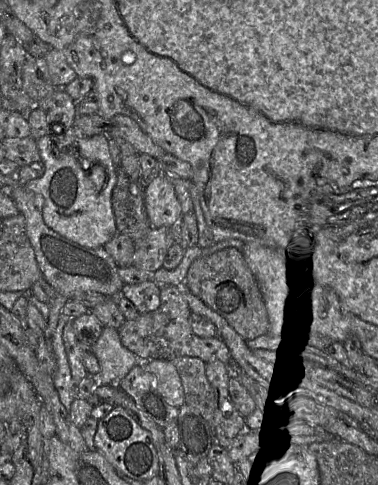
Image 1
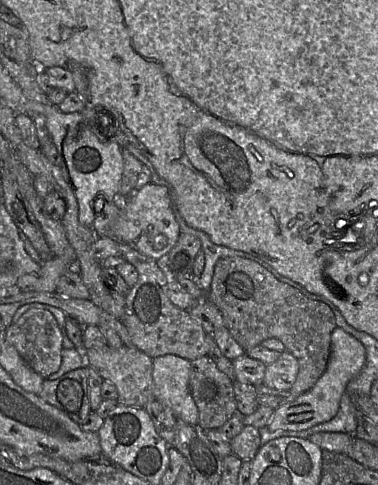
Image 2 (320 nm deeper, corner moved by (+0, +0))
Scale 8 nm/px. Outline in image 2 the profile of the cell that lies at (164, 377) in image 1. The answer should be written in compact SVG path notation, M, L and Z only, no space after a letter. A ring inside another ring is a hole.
M171 354L152 359L155 398L168 406L177 419L189 425L197 425L199 422L198 408L189 390L191 361Z

